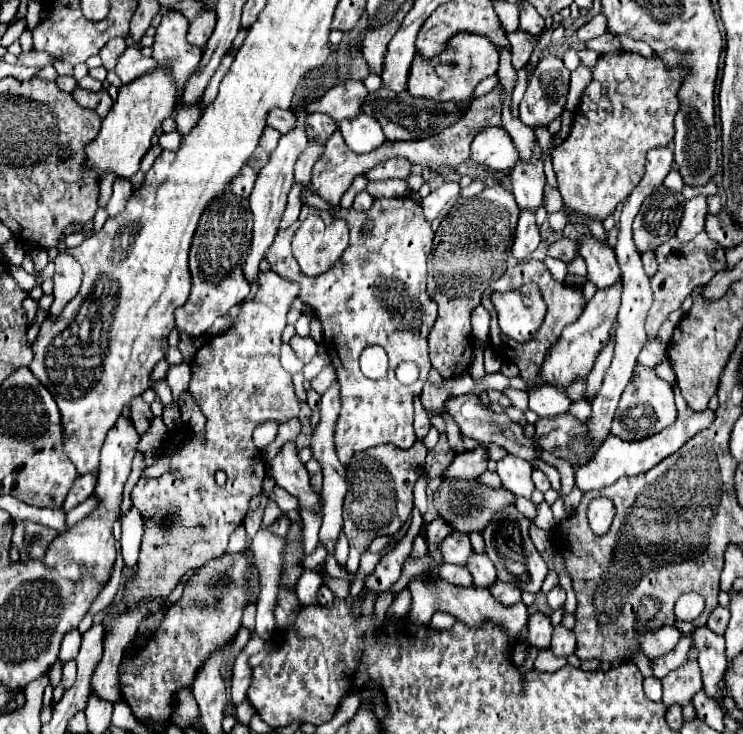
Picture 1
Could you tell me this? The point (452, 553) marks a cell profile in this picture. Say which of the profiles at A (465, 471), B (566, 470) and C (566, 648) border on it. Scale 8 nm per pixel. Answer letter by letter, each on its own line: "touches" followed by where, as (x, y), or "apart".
A: apart
B: apart
C: apart

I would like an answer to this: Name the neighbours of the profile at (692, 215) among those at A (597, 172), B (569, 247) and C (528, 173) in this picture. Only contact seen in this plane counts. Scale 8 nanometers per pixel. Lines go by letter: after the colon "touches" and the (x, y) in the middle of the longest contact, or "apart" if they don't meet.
A: apart
B: apart
C: apart

